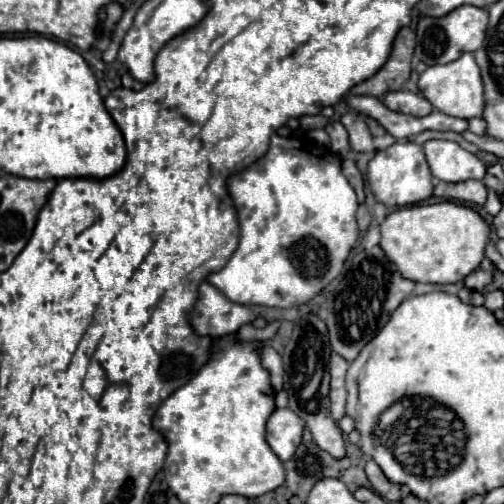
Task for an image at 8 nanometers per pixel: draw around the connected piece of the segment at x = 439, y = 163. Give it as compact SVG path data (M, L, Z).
M431 139L423 145L423 151L433 177L441 181L457 183L465 179L483 179L485 175L483 161L455 141Z

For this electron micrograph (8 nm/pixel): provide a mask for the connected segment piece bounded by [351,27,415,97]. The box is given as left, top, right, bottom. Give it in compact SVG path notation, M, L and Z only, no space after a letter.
M411 27L399 29L391 55L387 63L367 81L355 85L351 89L353 95L373 95L373 97L383 97L389 91L397 91L405 87L405 81L411 75L411 57L415 49L415 33Z

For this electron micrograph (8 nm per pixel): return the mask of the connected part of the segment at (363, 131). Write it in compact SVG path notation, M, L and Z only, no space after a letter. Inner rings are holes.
M347 113L341 117L341 123L349 131L349 143L353 151L375 151L373 135L369 133L367 123L357 113Z

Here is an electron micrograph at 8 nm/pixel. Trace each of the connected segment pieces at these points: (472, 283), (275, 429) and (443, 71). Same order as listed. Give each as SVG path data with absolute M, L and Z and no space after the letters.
M491 267L489 271L483 271L483 269L477 269L477 271L473 271L471 275L467 275L467 277L465 277L465 285L467 285L469 289L483 291L483 287L485 287L487 283L491 283L493 269L495 269L495 267Z
M275 409L269 417L269 447L277 453L281 461L287 461L293 457L295 449L301 443L303 433L303 421L297 413L287 409Z
M463 53L459 59L447 65L431 65L419 77L419 91L421 95L441 113L461 119L473 119L483 115L483 79L479 73L479 65L471 53Z

